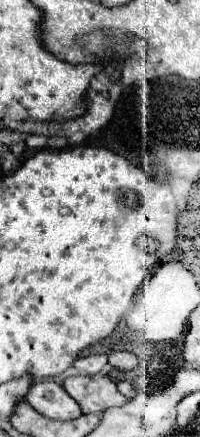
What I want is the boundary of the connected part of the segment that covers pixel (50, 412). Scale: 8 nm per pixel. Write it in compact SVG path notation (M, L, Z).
M56 381L32 383L26 393L26 401L46 419L72 421L82 415L80 405L76 405L76 401Z

